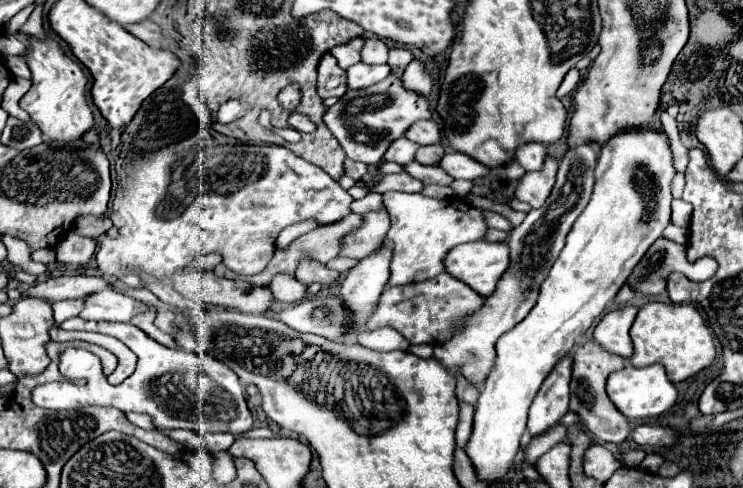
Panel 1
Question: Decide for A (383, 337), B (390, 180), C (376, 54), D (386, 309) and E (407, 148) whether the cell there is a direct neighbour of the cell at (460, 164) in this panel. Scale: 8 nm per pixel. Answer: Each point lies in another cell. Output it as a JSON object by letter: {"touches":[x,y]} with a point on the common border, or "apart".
{"A":"apart","B":"apart","C":"apart","D":"apart","E":"apart"}

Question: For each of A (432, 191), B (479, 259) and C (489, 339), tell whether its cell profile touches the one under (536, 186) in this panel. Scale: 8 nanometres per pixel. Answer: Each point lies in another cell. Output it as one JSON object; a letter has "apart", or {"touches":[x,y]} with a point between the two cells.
{"A":"apart","B":"apart","C":{"touches":[550,190]}}

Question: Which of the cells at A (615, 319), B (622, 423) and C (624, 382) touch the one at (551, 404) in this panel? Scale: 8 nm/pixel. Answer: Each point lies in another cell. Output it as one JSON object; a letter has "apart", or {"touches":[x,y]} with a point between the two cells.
{"A":"apart","B":{"touches":[570,382]},"C":"apart"}

